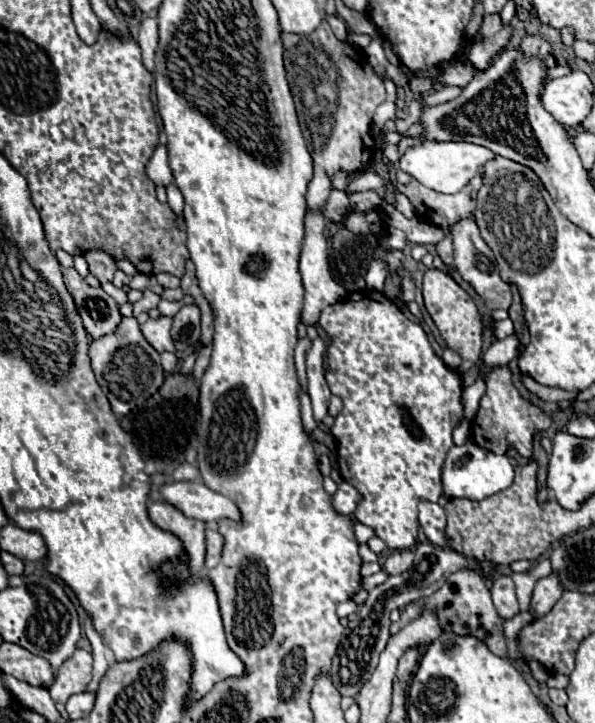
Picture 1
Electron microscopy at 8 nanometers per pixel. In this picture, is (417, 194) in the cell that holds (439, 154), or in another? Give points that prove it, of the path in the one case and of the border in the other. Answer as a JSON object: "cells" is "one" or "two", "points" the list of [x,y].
{"cells":"two","points":[[413,179],[436,192],[455,195],[477,173],[482,173]]}

